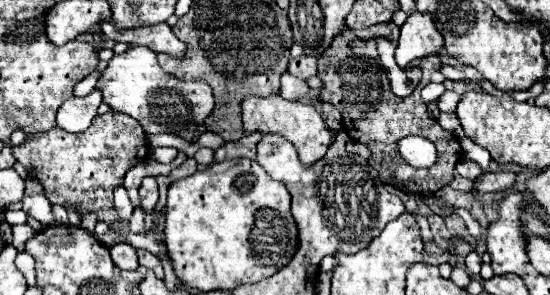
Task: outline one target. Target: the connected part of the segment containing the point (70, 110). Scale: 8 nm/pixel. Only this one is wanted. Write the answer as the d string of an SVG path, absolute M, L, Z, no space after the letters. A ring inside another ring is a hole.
M94 88L84 98L78 98L78 96L68 98L58 108L58 126L68 132L82 132L96 116L100 102L102 102L102 92L98 92L98 88Z

